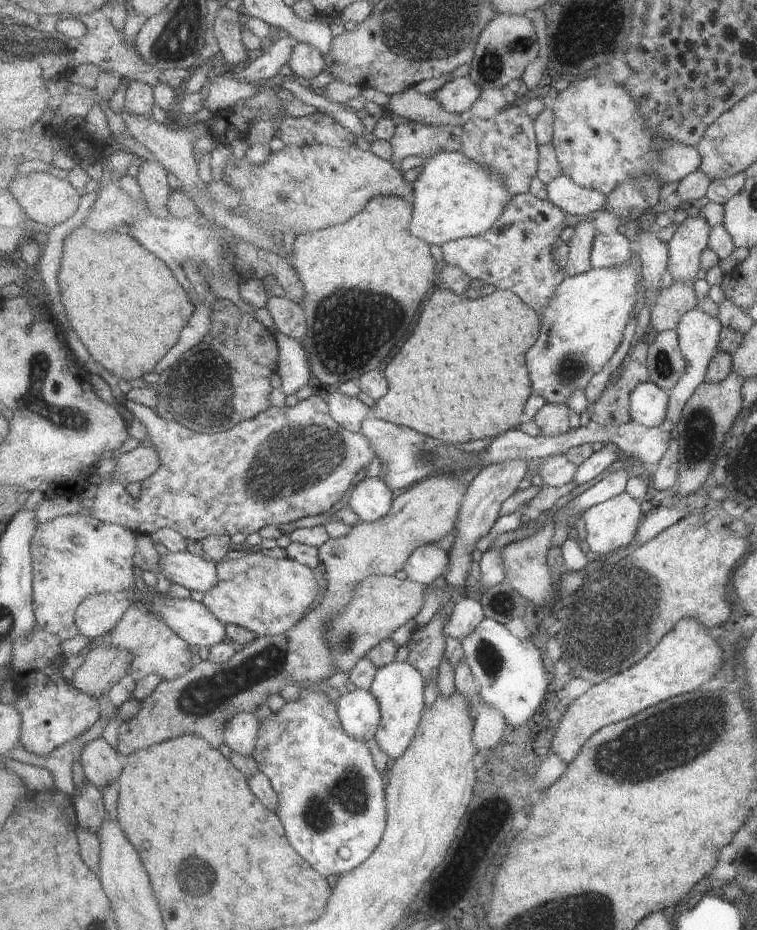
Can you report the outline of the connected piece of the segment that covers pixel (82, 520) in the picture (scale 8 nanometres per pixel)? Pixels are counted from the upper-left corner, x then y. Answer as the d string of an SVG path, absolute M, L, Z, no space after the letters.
M86 512L77 515L63 515L37 525L32 540L34 557L34 606L36 624L53 636L59 636L63 643L79 636L76 625L77 608L83 600L95 594L117 594L135 585L138 570L133 565L137 550L136 532L120 524L105 522Z

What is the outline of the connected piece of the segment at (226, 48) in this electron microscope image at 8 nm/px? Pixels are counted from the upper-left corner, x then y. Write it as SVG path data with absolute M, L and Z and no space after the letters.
M223 8L215 21L214 34L220 46L220 50L229 65L241 64L249 60L241 36L241 29L244 26L244 14L241 9L231 10Z

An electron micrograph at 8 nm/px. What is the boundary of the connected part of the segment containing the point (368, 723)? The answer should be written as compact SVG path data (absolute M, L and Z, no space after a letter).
M356 688L343 694L335 703L345 732L363 742L375 739L381 722L381 709L370 690Z

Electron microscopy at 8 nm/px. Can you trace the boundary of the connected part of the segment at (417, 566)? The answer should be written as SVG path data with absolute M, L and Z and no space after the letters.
M439 542L419 546L417 550L408 557L404 571L413 582L425 584L429 587L439 576L444 576L449 566L447 552L438 547Z

